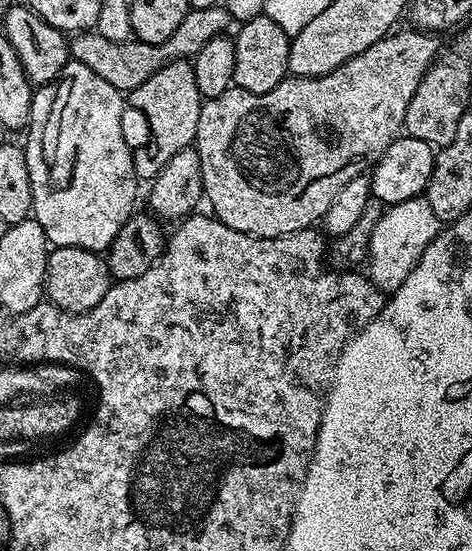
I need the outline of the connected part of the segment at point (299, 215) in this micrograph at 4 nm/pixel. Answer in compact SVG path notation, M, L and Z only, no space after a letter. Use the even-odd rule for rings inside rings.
M408 27L405 33L400 32L389 33L387 37L374 43L374 47L362 51L362 55L354 55L354 59L342 63L342 67L338 67L321 77L293 77L289 75L278 83L278 87L265 93L251 93L245 89L233 87L222 95L207 98L201 104L194 148L198 151L198 163L202 167L204 197L206 201L212 204L212 209L216 212L213 213L215 220L221 221L223 225L234 231L245 233L251 237L285 237L303 229L313 228L317 224L314 219L314 211L288 211L288 205L296 205L296 197L302 193L306 183L312 181L314 177L320 177L320 175L326 175L326 173L338 169L346 159L350 159L350 157L354 157L366 149L376 149L376 147L380 149L386 141L396 140L404 128L406 107L410 107L410 99L414 99L414 91L418 91L418 83L424 78L428 66L436 60L442 48L442 41L436 38L439 36L433 35L431 32L421 31L415 27Z

